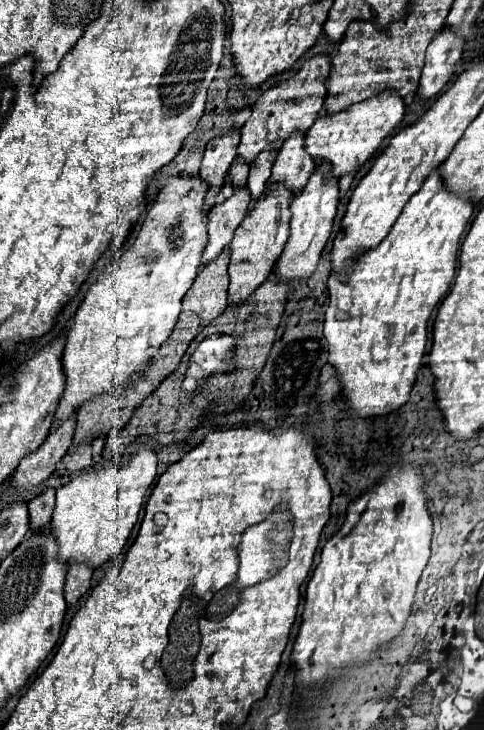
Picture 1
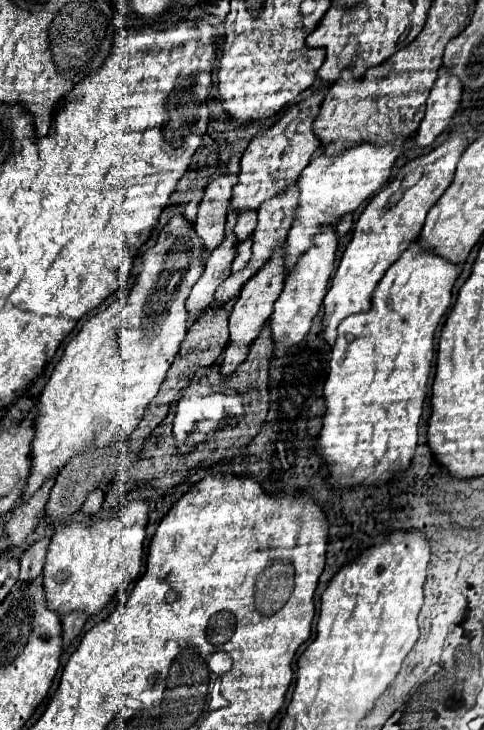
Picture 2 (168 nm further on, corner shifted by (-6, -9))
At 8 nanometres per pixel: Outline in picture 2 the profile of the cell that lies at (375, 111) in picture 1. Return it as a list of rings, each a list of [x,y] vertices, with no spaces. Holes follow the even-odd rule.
[[[362,144],[356,148],[342,150],[336,156],[316,154],[308,168],[302,172],[298,180],[300,196],[298,196],[298,210],[294,214],[294,222],[288,230],[286,246],[284,246],[284,266],[286,274],[290,274],[298,262],[298,258],[314,246],[314,236],[320,234],[324,226],[336,226],[344,214],[356,212],[362,202],[370,200],[388,180],[392,174],[392,166],[400,156],[402,148],[394,146],[370,146]]]

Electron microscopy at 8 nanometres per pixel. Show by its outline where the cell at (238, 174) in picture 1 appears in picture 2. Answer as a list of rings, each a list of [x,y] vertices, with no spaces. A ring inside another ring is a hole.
[[[246,210],[246,212],[238,212],[238,222],[234,228],[234,234],[238,238],[238,242],[244,242],[252,236],[256,228],[256,212],[254,210]]]

